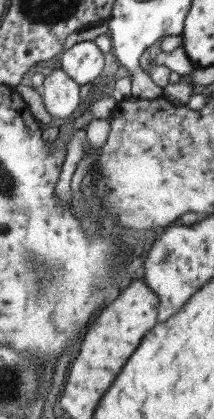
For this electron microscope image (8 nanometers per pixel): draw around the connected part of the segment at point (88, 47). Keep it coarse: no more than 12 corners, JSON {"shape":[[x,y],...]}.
{"shape":[[94,41],[61,55],[61,69],[79,86],[96,83],[104,54]]}

